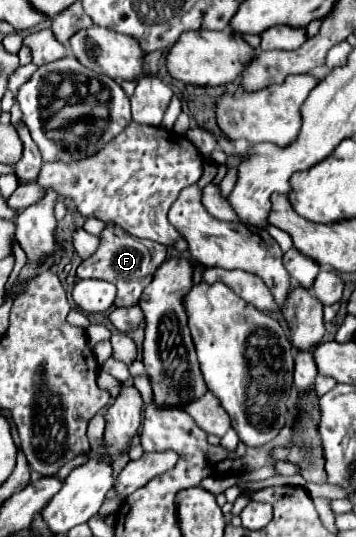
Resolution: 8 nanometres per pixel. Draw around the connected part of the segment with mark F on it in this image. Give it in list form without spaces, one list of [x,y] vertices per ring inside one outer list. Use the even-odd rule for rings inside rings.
[[[106,225],[104,231],[100,233],[100,247],[96,249],[94,255],[90,255],[86,261],[80,263],[76,275],[78,279],[104,279],[104,281],[108,281],[106,275],[110,275],[110,283],[114,283],[118,289],[114,307],[130,307],[138,303],[142,291],[152,281],[154,271],[160,267],[160,263],[164,263],[164,259],[166,259],[164,245],[130,237],[130,233],[118,229],[118,225]]]

